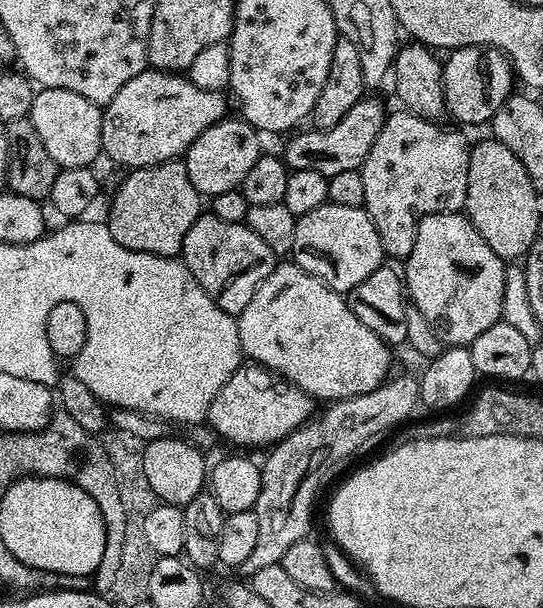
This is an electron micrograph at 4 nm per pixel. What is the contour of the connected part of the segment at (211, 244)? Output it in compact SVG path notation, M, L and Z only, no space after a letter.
M210 212L200 213L199 219L185 232L185 244L181 260L193 272L197 284L226 314L237 316L253 300L253 292L273 272L277 256L269 244L263 243L249 227L241 222L217 220Z

